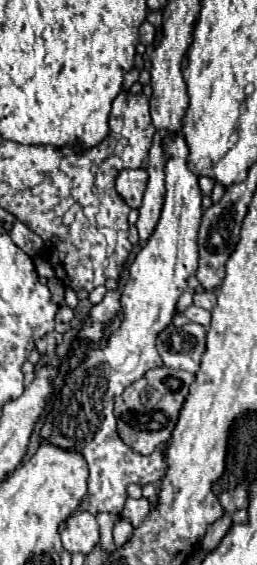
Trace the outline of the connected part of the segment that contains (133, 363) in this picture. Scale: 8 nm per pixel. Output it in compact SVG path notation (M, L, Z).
M181 134L169 136L169 164L165 164L165 186L167 186L165 204L163 204L161 218L159 218L153 234L149 236L147 244L137 252L137 256L133 258L133 262L129 266L129 280L127 280L123 294L121 294L121 308L123 308L125 318L123 318L119 330L107 342L103 342L101 348L89 348L85 362L67 374L65 386L55 396L53 406L51 406L51 410L45 416L45 422L41 426L41 438L45 442L75 450L75 452L85 456L85 460L89 464L89 492L87 492L89 504L85 508L89 508L89 512L93 512L93 514L97 514L97 512L121 512L121 508L127 500L127 484L131 484L131 482L157 484L161 480L161 476L165 474L165 456L163 456L165 448L157 448L151 456L137 456L117 436L117 422L113 416L113 396L119 396L125 390L125 386L129 386L133 380L139 380L149 368L163 366L163 360L155 348L157 334L165 326L171 324L171 320L175 316L175 304L177 304L179 296L185 292L189 276L193 276L197 272L197 232L199 232L199 224L201 224L201 216L203 216L203 208L201 208L203 194L199 190L197 176L187 168L187 156L189 156L189 148L187 148L183 136Z

